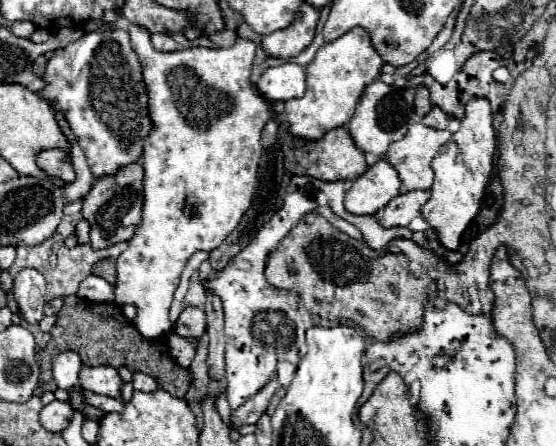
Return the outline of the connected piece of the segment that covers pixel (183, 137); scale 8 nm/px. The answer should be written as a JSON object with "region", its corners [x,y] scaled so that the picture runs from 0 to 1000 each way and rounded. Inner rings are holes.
{"region":[[[236,58],[236,103],[250,126],[268,211],[272,296],[257,327],[257,498],[232,556],[210,578],[210,682],[243,682],[243,740],[257,762],[282,762],[308,740],[304,691],[336,583],[354,561],[387,561],[426,511],[455,453],[462,426],[462,377],[469,354],[469,291],[487,265],[487,233],[448,184],[462,99],[426,85],[415,108],[340,108],[293,121],[275,112],[268,72]]]}

